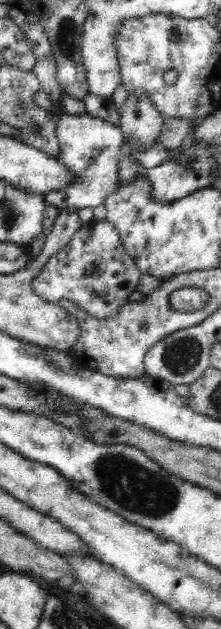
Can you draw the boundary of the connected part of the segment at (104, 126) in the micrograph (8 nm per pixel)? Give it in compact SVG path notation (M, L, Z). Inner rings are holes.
M62 113L56 117L58 138L58 155L56 160L67 169L71 181L64 189L48 191L43 194L46 202L58 209L84 209L98 207L104 200L114 194L120 187L118 158L124 150L121 129L102 118L88 115L69 116Z

